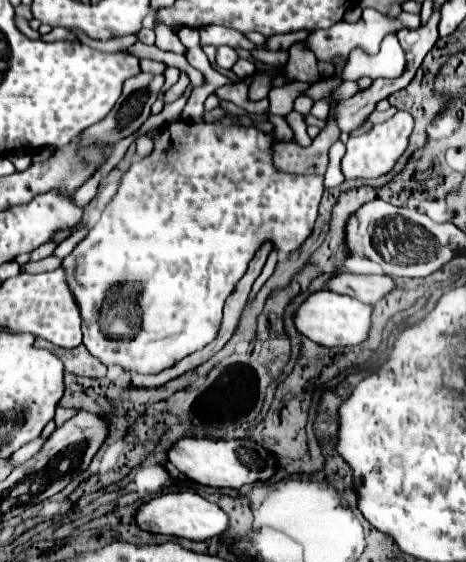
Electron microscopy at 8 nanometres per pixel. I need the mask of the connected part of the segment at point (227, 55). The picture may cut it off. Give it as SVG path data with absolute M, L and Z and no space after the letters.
M225 45L217 47L216 63L221 68L232 69L238 59L235 49Z

